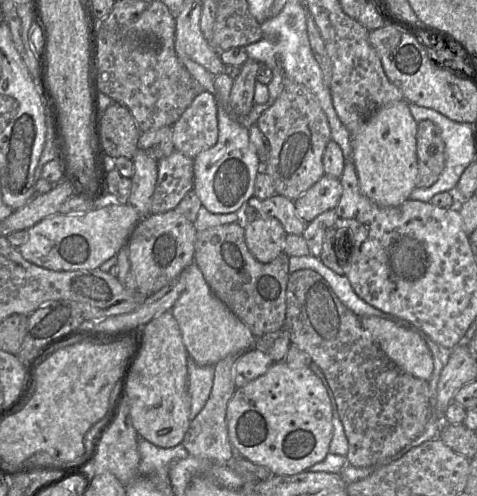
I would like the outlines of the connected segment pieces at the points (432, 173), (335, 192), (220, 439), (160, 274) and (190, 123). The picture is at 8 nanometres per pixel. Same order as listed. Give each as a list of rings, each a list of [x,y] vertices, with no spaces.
[[[430,120],[417,123],[416,153],[418,162],[416,188],[430,187],[438,180],[445,165],[441,132]]]
[[[324,175],[295,202],[298,217],[306,224],[318,215],[333,210],[342,196],[340,178]]]
[[[240,354],[229,355],[215,365],[214,381],[209,398],[203,409],[191,420],[182,441],[189,455],[206,458],[216,464],[229,464],[234,456],[234,448],[228,435],[226,410],[237,388],[234,382],[234,366],[239,356]]]
[[[176,209],[143,217],[127,242],[129,261],[138,291],[145,296],[156,293],[193,263],[196,238],[194,223]]]
[[[202,89],[171,126],[175,150],[194,159],[214,146],[219,135],[217,112],[217,98]]]

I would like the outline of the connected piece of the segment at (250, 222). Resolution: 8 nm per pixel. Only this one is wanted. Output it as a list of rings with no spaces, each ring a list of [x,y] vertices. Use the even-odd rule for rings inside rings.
[[[246,206],[239,210],[242,210],[242,224],[248,249],[259,262],[270,263],[284,251],[288,234],[283,225],[276,218],[246,211]]]

